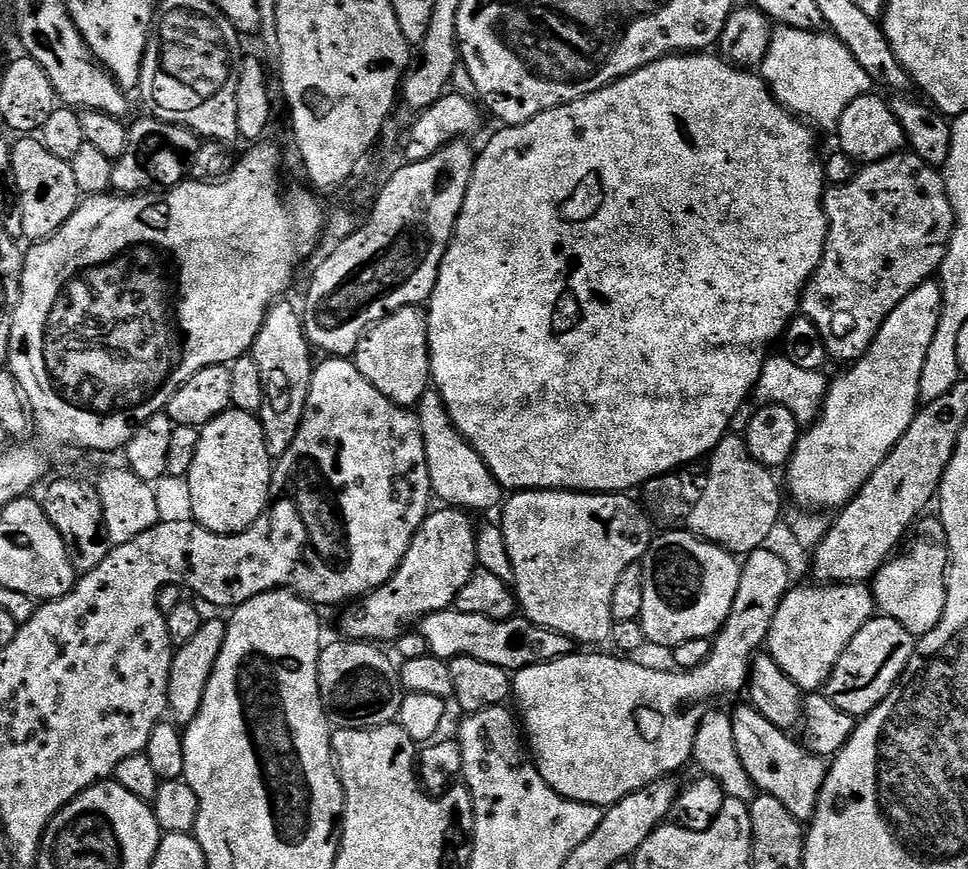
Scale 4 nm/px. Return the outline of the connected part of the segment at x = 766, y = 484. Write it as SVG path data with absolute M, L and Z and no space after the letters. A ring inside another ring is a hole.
M729 434L724 437L722 442L718 442L718 446L715 450L710 453L707 457L706 465L708 464L708 480L703 481L702 487L700 489L700 497L695 506L692 507L692 513L688 515L686 521L687 531L694 533L694 535L699 536L702 540L709 540L712 544L717 544L719 548L724 548L728 552L735 554L737 557L743 558L748 555L749 552L754 552L758 548L763 548L769 543L768 539L772 536L772 531L776 528L776 523L780 520L780 486L782 490L782 484L775 480L773 469L766 467L764 464L760 464L757 460L750 454L748 445L746 443L745 437L743 435L735 436L735 434Z

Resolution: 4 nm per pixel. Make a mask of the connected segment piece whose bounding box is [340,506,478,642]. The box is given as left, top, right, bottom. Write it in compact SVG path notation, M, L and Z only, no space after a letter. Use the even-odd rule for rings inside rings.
M447 506L438 508L437 512L436 509L429 511L428 517L414 534L396 573L380 588L343 609L345 612L340 628L347 639L395 642L424 617L455 605L458 590L470 582L478 568L476 528L467 511Z

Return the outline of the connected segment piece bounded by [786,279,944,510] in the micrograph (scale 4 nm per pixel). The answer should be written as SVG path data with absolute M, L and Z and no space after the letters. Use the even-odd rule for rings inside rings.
M935 279L926 281L925 284L918 286L910 294L906 294L906 298L902 298L902 302L892 311L890 318L886 318L886 322L878 330L876 340L869 346L868 353L861 360L857 360L851 365L852 372L842 373L833 384L831 381L827 385L824 394L824 407L821 408L816 423L811 425L807 430L801 431L792 459L786 465L786 473L788 472L788 484L786 480L787 489L789 486L800 501L811 502L814 506L834 506L838 510L843 508L860 491L865 482L872 477L874 470L878 470L878 466L882 466L882 462L892 453L894 446L898 446L902 434L906 434L906 430L910 430L910 422L916 417L917 411L922 404L920 399L922 366L926 366L926 350L930 350L930 342L934 342L934 330L938 330L938 318L940 317L943 305L944 295L940 293L940 285Z

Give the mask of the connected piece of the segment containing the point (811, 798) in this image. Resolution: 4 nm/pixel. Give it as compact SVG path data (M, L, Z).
M745 706L737 712L733 711L731 718L734 746L753 785L763 795L778 798L778 802L782 802L782 806L786 806L796 820L811 821L824 779L828 777L829 765L821 757L809 752L803 743L795 744L785 729L774 726L770 718L762 718L756 708Z

